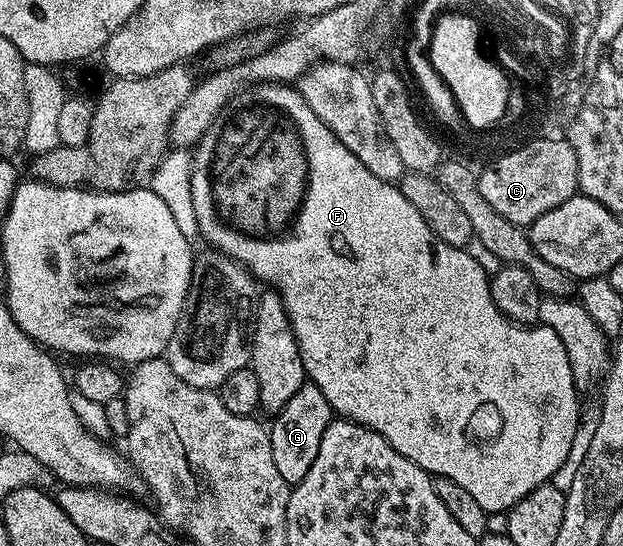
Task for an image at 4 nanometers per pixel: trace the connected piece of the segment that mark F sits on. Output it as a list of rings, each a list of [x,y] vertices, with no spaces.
[[[259,83],[253,89],[247,90],[245,94],[241,96],[241,99],[242,111],[234,111],[231,115],[229,115],[229,113],[219,115],[218,118],[214,120],[214,124],[202,134],[201,139],[198,140],[192,151],[190,192],[192,193],[192,201],[196,209],[198,233],[203,240],[206,238],[207,241],[210,242],[209,246],[213,248],[213,250],[220,251],[223,255],[235,259],[237,263],[244,264],[244,266],[249,269],[251,275],[254,276],[255,280],[261,281],[263,284],[266,282],[265,286],[267,288],[277,291],[278,294],[282,296],[282,304],[286,306],[290,324],[296,333],[296,345],[300,349],[300,357],[302,358],[302,364],[306,370],[307,380],[314,383],[316,389],[320,389],[320,393],[324,393],[324,401],[328,401],[331,412],[333,412],[335,416],[350,419],[353,423],[358,423],[362,427],[367,427],[376,433],[380,433],[380,437],[384,437],[388,441],[388,445],[392,445],[392,449],[396,449],[396,453],[400,453],[404,457],[408,457],[408,461],[420,465],[420,469],[424,469],[431,477],[448,477],[452,481],[456,481],[456,485],[461,485],[462,488],[468,489],[468,493],[472,493],[472,497],[476,497],[476,501],[480,504],[480,509],[484,509],[488,513],[505,513],[509,511],[511,507],[516,506],[524,497],[528,497],[528,493],[532,493],[532,489],[536,489],[542,483],[551,482],[556,473],[556,469],[560,469],[560,465],[564,465],[564,457],[568,457],[568,449],[572,449],[572,437],[576,437],[576,429],[578,428],[580,418],[580,406],[578,407],[580,392],[574,384],[572,365],[569,364],[568,354],[565,353],[564,345],[561,344],[560,337],[546,326],[526,326],[521,323],[513,323],[503,311],[498,311],[496,309],[496,301],[492,301],[488,273],[475,259],[471,258],[469,250],[453,247],[444,241],[440,241],[440,237],[436,237],[432,233],[432,229],[428,229],[424,217],[420,217],[420,213],[416,213],[416,209],[412,209],[412,205],[408,205],[408,197],[404,197],[401,186],[376,177],[370,172],[366,166],[330,132],[328,125],[324,125],[324,123],[316,117],[316,113],[312,113],[312,109],[308,109],[308,101],[304,101],[304,97],[298,92],[297,86],[284,83]]]

